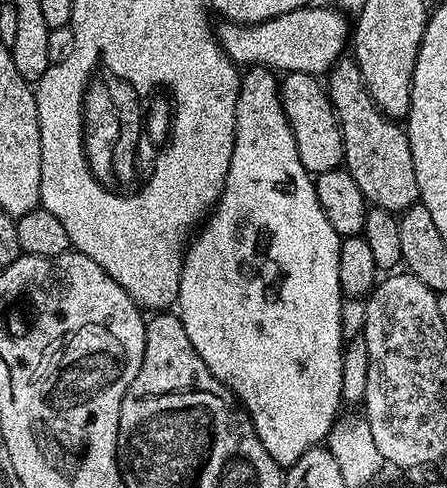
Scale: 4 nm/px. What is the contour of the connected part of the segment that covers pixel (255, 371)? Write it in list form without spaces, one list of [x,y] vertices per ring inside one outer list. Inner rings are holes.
[[[260,66],[250,67],[246,72],[249,73],[241,76],[241,89],[237,92],[237,125],[233,135],[233,153],[229,163],[233,172],[229,172],[225,204],[219,205],[217,216],[213,216],[209,224],[209,232],[205,232],[201,240],[195,240],[188,245],[181,262],[181,281],[175,308],[183,322],[183,330],[187,330],[187,338],[191,338],[191,346],[195,346],[207,370],[211,370],[211,374],[215,374],[219,382],[229,387],[229,391],[237,397],[244,411],[248,412],[249,417],[253,419],[253,425],[263,446],[267,446],[267,454],[271,454],[271,458],[275,458],[277,464],[288,466],[299,459],[307,449],[318,447],[328,437],[334,420],[339,416],[337,404],[333,400],[338,402],[342,399],[343,336],[325,336],[325,348],[305,348],[305,360],[289,360],[289,320],[321,320],[321,316],[325,316],[325,272],[329,272],[325,264],[333,260],[333,276],[338,276],[337,242],[342,237],[338,236],[331,222],[327,222],[327,214],[323,214],[317,197],[314,177],[305,169],[299,158],[299,150],[293,137],[293,127],[290,126],[289,119],[285,116],[281,105],[278,77],[270,69]],[[289,395],[302,396],[305,400],[285,400]]]

